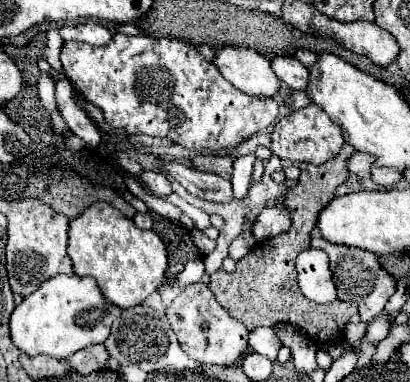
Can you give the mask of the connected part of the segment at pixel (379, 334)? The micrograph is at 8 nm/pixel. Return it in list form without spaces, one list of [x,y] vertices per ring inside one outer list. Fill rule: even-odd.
[[[380,316],[380,318],[376,318],[376,320],[366,328],[366,334],[364,334],[362,342],[366,342],[366,344],[374,344],[374,346],[380,344],[384,338],[390,336],[392,324],[394,324],[394,320],[390,320],[388,316]]]

